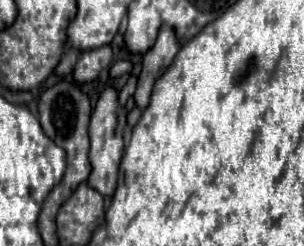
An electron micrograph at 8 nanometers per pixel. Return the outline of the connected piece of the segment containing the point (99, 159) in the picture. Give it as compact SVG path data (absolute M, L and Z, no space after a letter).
M106 87L104 93L100 95L92 121L90 121L90 163L92 163L92 173L88 177L88 185L96 189L100 195L110 199L116 189L116 179L118 179L118 165L124 149L124 129L126 129L126 115L128 111L120 105L118 93L112 87Z

